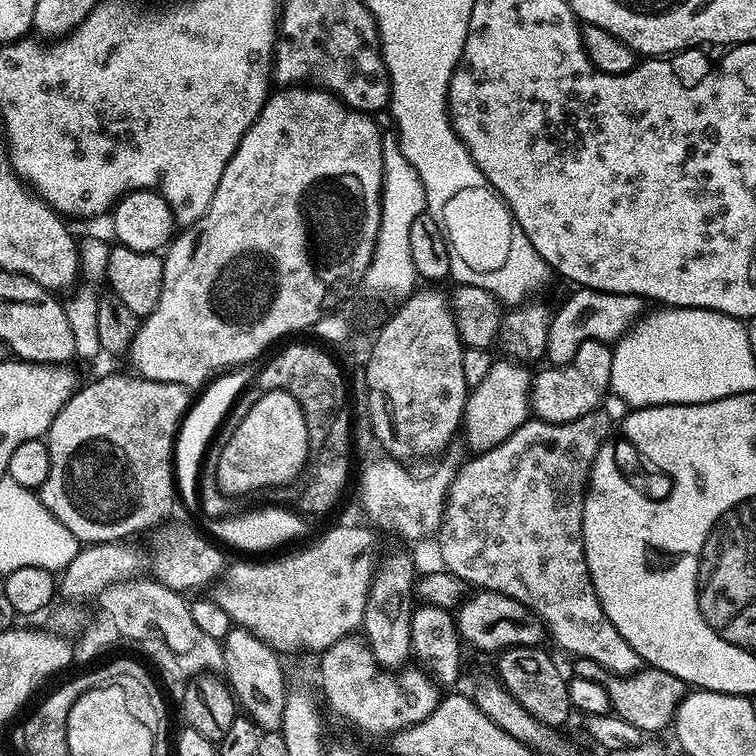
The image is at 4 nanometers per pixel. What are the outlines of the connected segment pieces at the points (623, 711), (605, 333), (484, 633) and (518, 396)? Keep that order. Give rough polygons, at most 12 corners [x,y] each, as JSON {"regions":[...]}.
{"regions":[[[571,661],[578,678],[604,685],[612,712],[641,734],[676,719],[690,688],[666,670],[610,674]],[[593,288],[551,313],[549,365],[587,340],[615,342],[645,301]],[[497,592],[469,595],[455,613],[467,643],[499,654],[538,648],[544,621]],[[493,361],[469,391],[461,427],[473,453],[530,414],[527,367]]]}

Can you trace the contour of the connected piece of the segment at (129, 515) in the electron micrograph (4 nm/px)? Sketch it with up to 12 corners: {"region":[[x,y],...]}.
{"region":[[104,376],[48,427],[38,495],[85,545],[178,504],[182,384]]}

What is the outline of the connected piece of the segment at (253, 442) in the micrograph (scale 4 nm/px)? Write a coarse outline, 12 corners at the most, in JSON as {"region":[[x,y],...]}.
{"region":[[257,395],[218,458],[225,497],[288,484],[308,458],[302,406]]}

